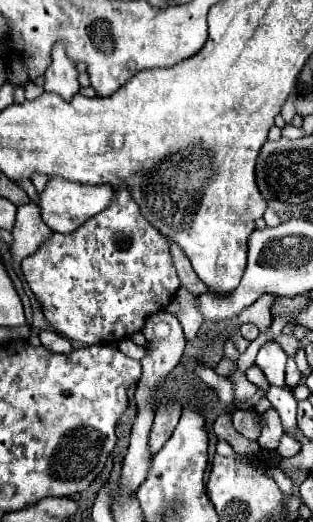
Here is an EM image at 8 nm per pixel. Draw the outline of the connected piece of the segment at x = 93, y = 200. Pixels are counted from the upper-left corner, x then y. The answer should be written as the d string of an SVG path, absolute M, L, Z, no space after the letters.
M53 177L53 179L49 179L45 191L39 195L41 217L49 225L51 231L71 233L79 225L83 225L89 217L107 209L111 205L113 197L115 197L115 191L109 185L83 185L83 183L71 183L71 181L61 179L61 177Z

